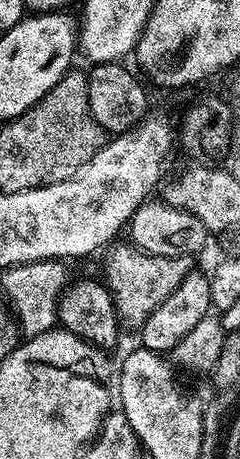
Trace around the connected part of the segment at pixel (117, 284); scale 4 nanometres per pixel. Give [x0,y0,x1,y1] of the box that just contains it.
[105,250,193,325]

